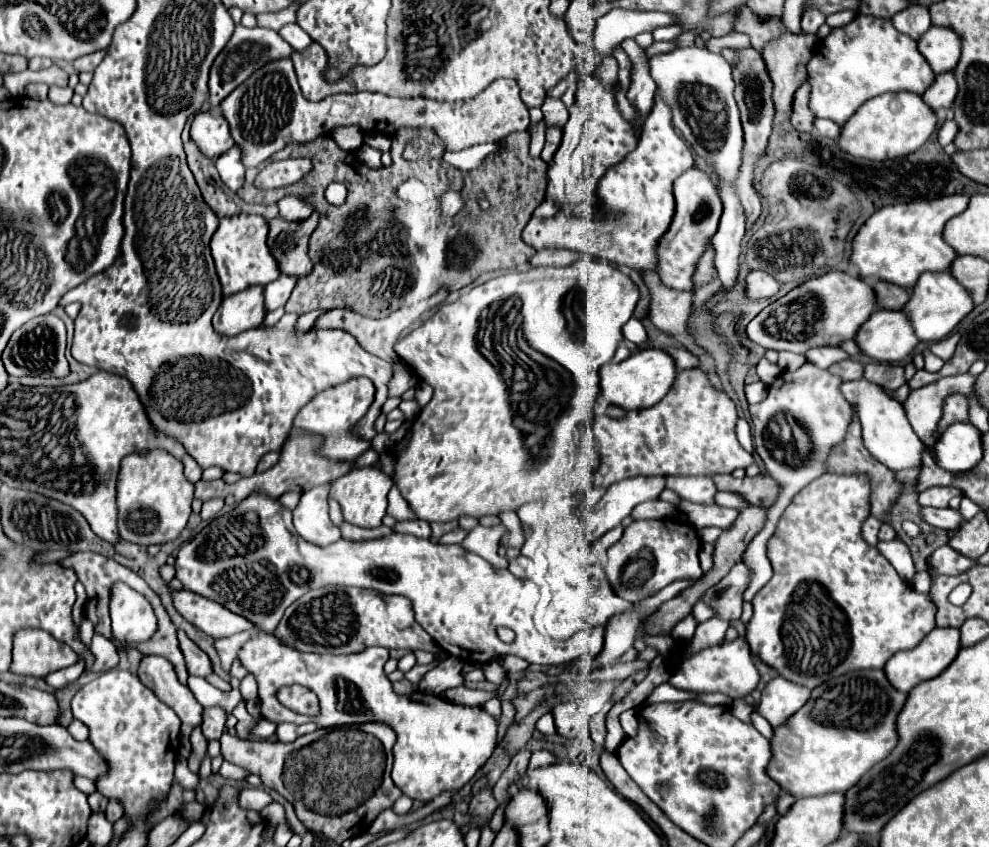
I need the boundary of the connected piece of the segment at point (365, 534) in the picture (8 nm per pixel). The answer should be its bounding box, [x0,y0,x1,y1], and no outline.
[340,523,392,541]

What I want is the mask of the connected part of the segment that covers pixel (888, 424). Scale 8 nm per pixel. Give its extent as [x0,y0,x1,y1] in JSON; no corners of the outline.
[840,379,926,471]

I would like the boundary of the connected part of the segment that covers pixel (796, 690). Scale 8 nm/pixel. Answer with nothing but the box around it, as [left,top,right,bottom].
[758,677,810,727]

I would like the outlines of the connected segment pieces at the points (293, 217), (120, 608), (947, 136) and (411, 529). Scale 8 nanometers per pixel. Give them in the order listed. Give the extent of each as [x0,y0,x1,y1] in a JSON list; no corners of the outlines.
[[277,195,312,221],[112,585,158,643],[938,121,958,147],[394,519,432,539]]

